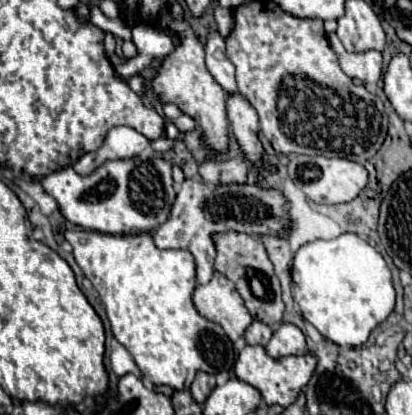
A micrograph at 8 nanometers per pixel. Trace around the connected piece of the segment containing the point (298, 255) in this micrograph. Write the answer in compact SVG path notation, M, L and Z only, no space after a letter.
M342 233L336 239L316 239L298 247L292 259L292 295L300 305L302 317L312 323L326 339L340 347L360 347L366 343L372 329L376 329L394 309L392 275L384 257L356 233Z

